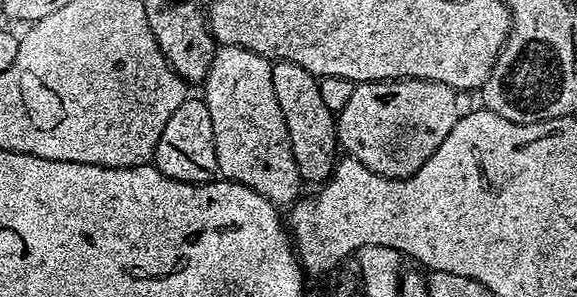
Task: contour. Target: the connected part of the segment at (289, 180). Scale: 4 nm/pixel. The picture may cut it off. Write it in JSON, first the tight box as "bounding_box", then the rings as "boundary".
{"bounding_box":[203,46,303,205],"boundary":[[[218,46],[203,80],[203,100],[210,110],[218,172],[234,183],[255,189],[272,203],[289,205],[298,198],[303,180],[295,165],[279,101],[275,101],[272,72],[273,63],[262,55],[242,47]]]}

